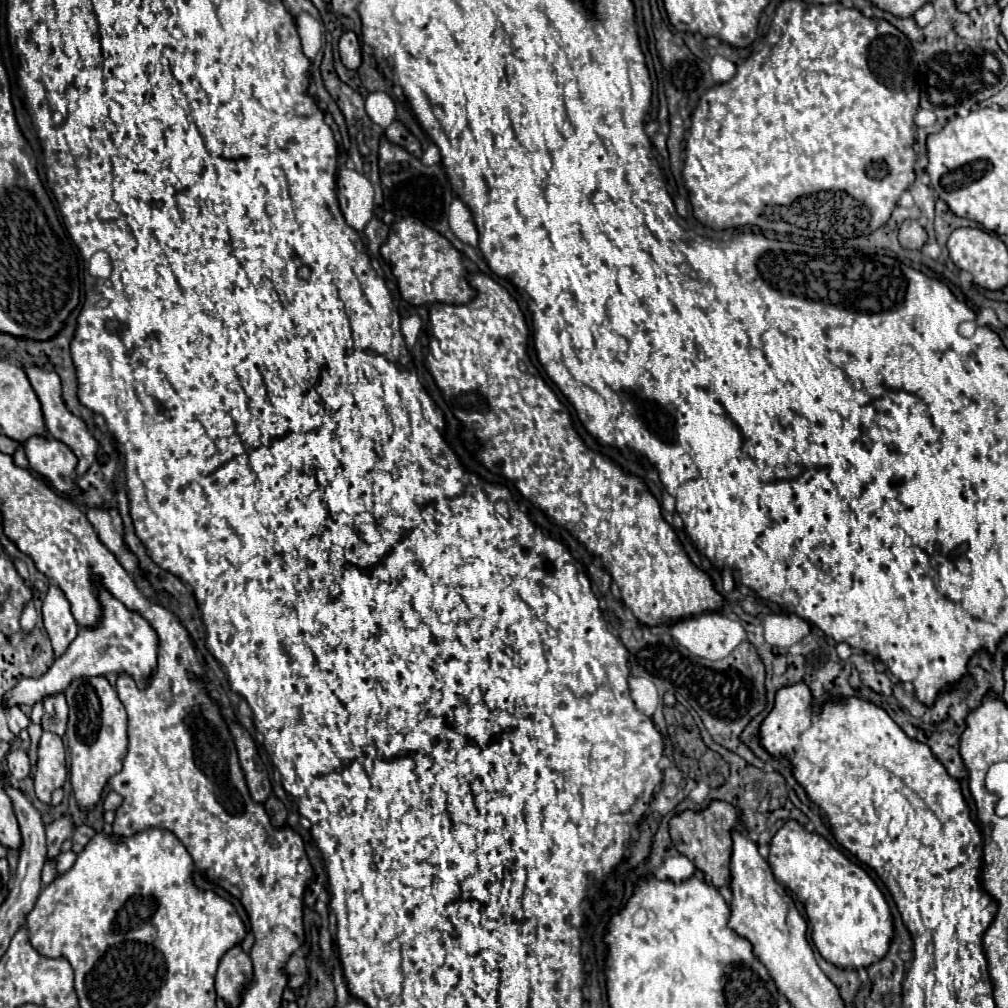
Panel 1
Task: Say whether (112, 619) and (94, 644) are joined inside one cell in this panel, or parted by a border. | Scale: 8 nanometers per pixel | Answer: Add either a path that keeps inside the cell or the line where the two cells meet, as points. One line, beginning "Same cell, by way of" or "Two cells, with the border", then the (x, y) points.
Same cell, by way of (104, 633)

